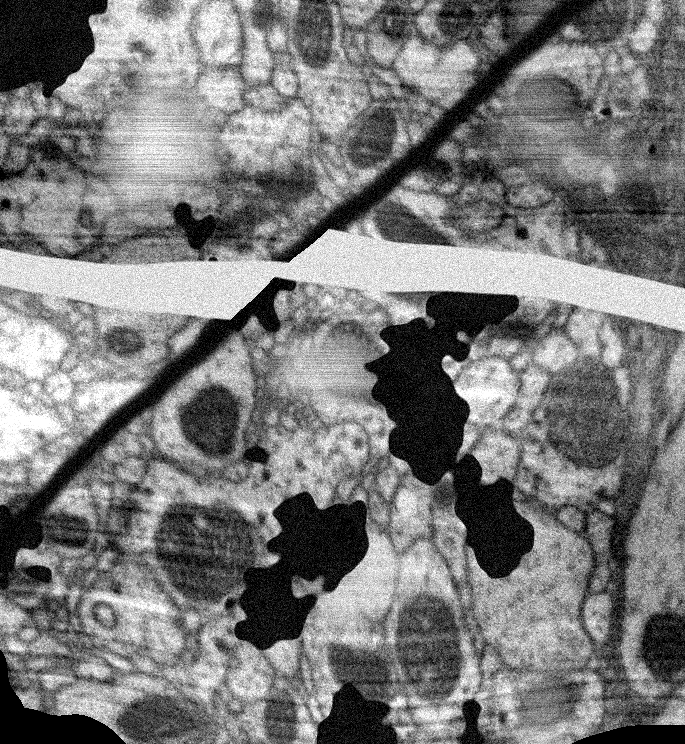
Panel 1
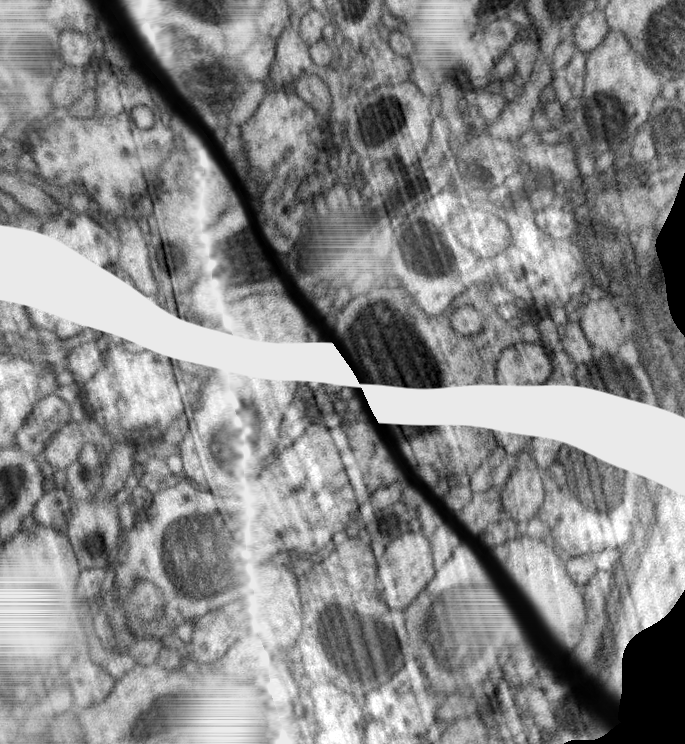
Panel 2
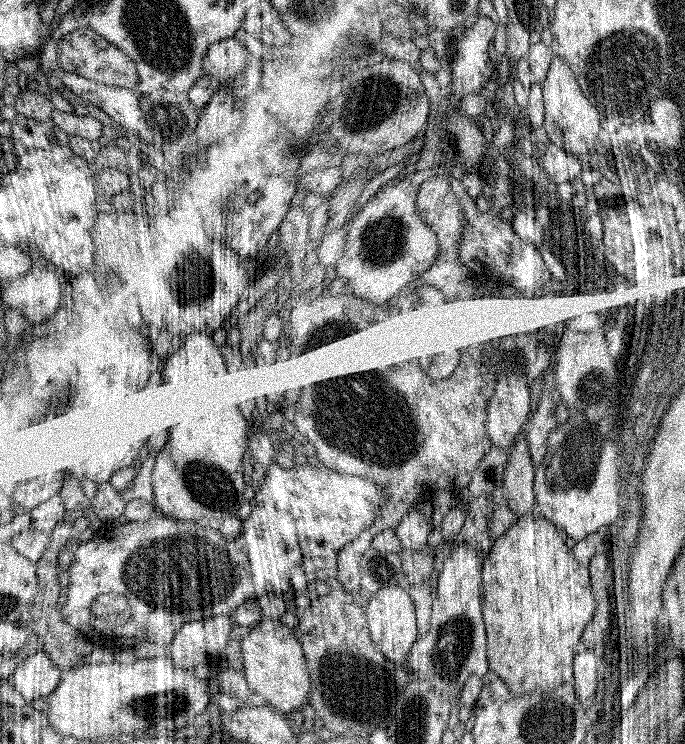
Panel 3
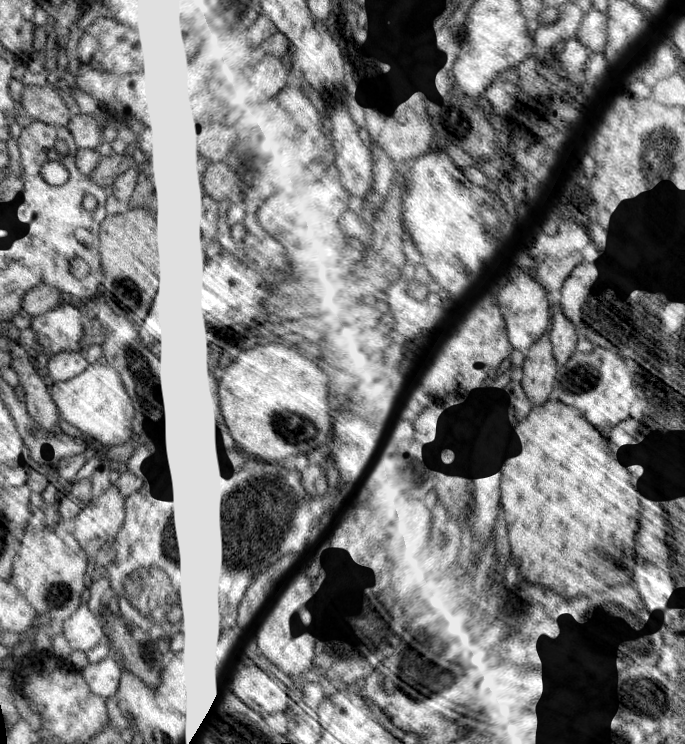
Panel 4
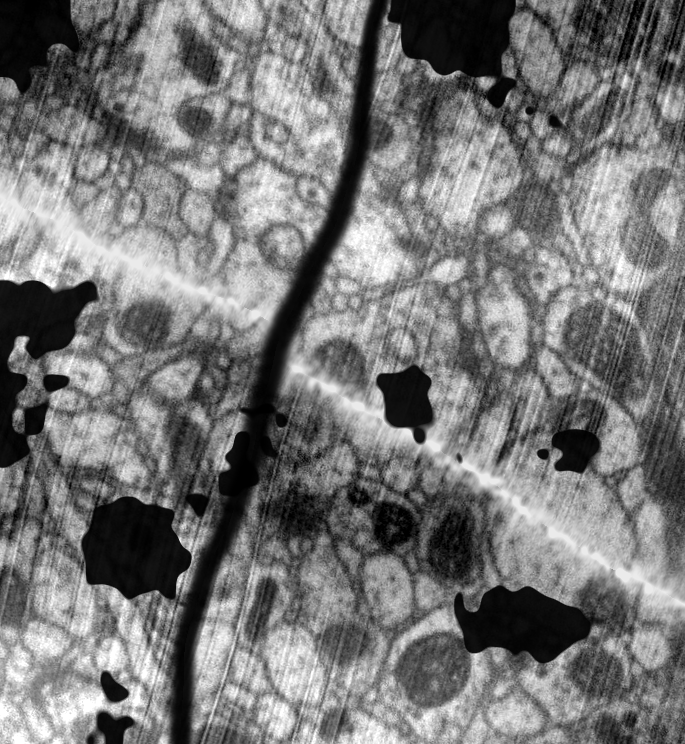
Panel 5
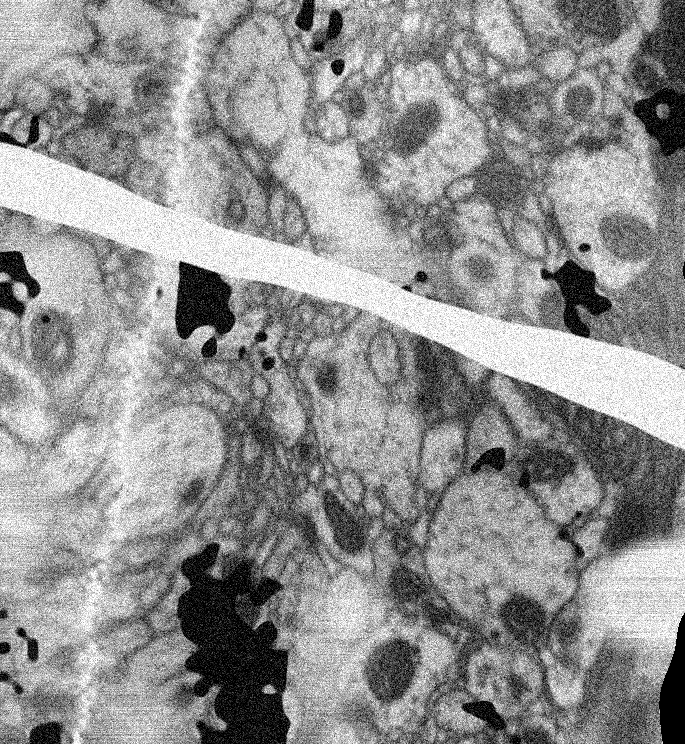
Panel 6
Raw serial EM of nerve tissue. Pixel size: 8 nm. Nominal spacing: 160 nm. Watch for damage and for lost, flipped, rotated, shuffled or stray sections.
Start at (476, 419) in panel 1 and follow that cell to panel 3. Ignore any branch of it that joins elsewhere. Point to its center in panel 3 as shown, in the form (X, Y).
(509, 409)

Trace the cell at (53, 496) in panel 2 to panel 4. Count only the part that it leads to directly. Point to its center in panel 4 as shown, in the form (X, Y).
(103, 520)

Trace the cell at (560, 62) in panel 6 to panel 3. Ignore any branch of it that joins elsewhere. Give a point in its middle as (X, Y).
(560, 164)

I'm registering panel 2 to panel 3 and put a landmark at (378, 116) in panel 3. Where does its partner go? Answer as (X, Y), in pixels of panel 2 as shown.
(386, 133)

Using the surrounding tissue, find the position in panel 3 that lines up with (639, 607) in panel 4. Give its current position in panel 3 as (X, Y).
(570, 693)

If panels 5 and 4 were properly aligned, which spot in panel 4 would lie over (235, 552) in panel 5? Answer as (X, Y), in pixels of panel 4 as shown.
(304, 524)

